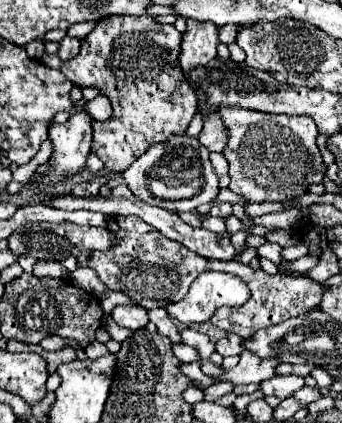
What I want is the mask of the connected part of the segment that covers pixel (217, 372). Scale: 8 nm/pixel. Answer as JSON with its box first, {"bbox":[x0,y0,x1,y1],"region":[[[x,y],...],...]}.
{"bbox":[200,352,280,386],"region":[[[242,352],[240,354],[240,362],[234,368],[222,368],[212,364],[210,360],[200,360],[202,364],[202,372],[208,374],[212,378],[212,382],[234,382],[234,386],[244,386],[244,384],[260,384],[268,378],[272,378],[276,372],[274,368],[280,364],[274,358],[258,358],[250,352]]]}

